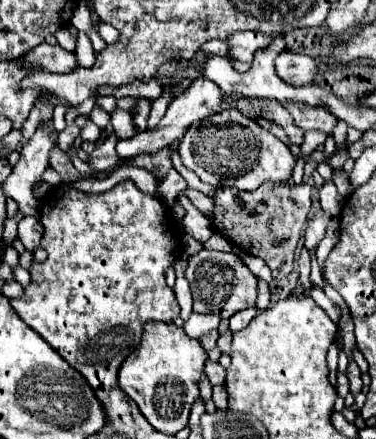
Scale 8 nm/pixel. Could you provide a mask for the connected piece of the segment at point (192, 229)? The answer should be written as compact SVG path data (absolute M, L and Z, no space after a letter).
M178 194L176 196L176 202L182 204L186 208L186 216L182 220L182 226L186 230L186 234L190 234L194 240L200 240L200 242L206 242L210 236L212 236L212 230L210 230L210 220L192 206L192 202L184 196L184 194Z

